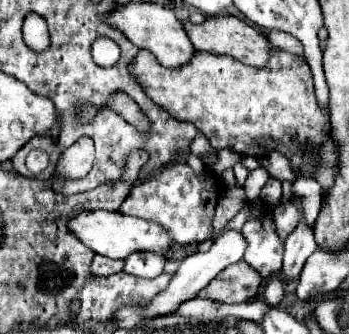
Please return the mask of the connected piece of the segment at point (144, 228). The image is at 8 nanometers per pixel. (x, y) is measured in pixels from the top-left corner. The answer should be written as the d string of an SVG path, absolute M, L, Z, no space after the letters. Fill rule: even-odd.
M95 210L95 212L83 212L77 218L69 222L71 230L81 238L85 246L95 250L101 256L107 258L121 258L125 260L133 252L155 252L163 256L165 260L171 260L171 246L173 240L167 234L167 230L151 220L141 220L135 216L123 216L117 212L105 212L105 210Z

